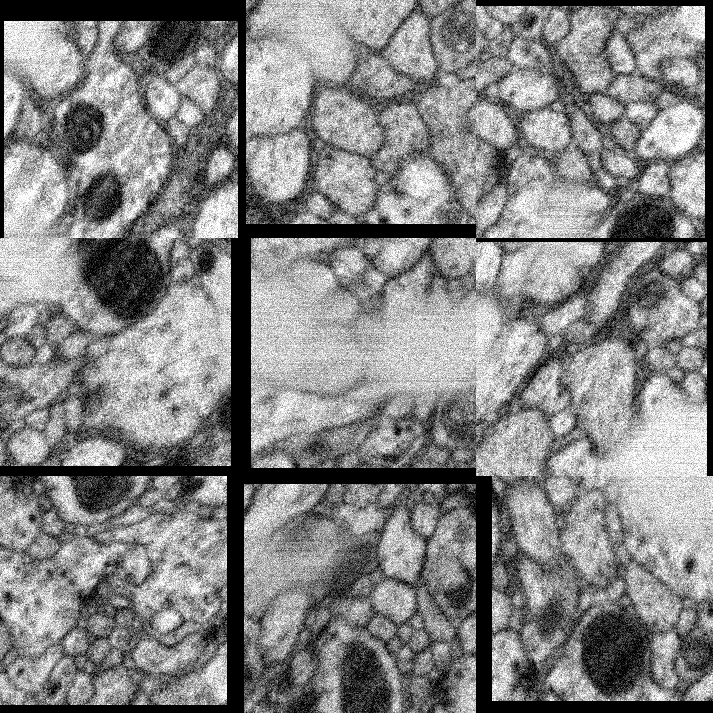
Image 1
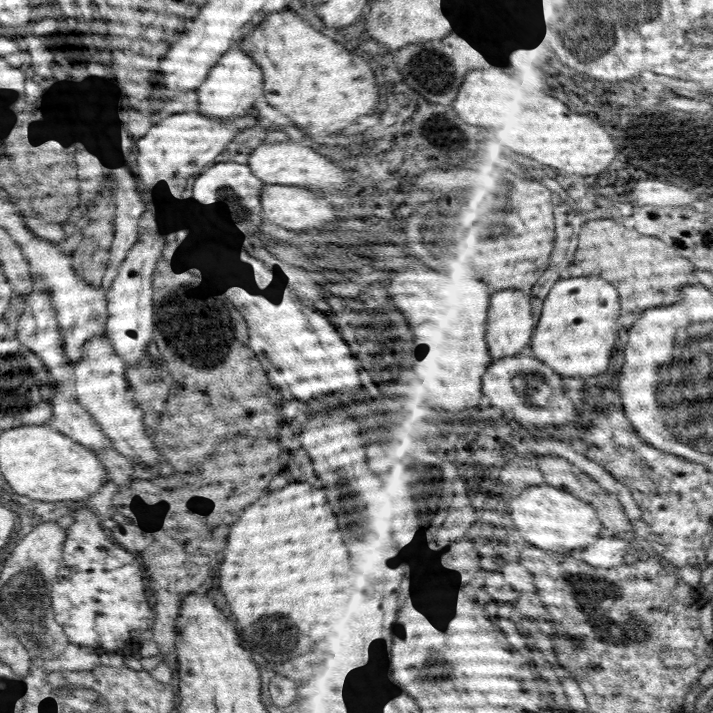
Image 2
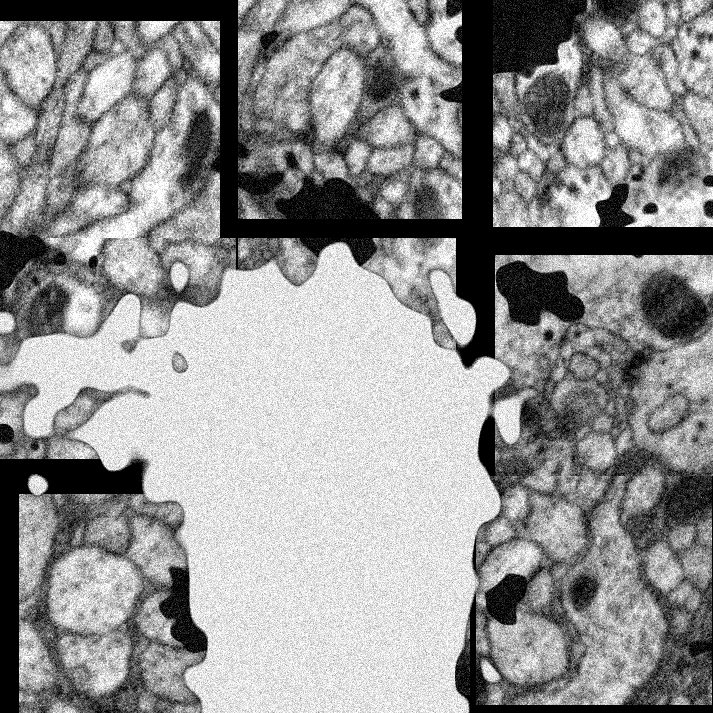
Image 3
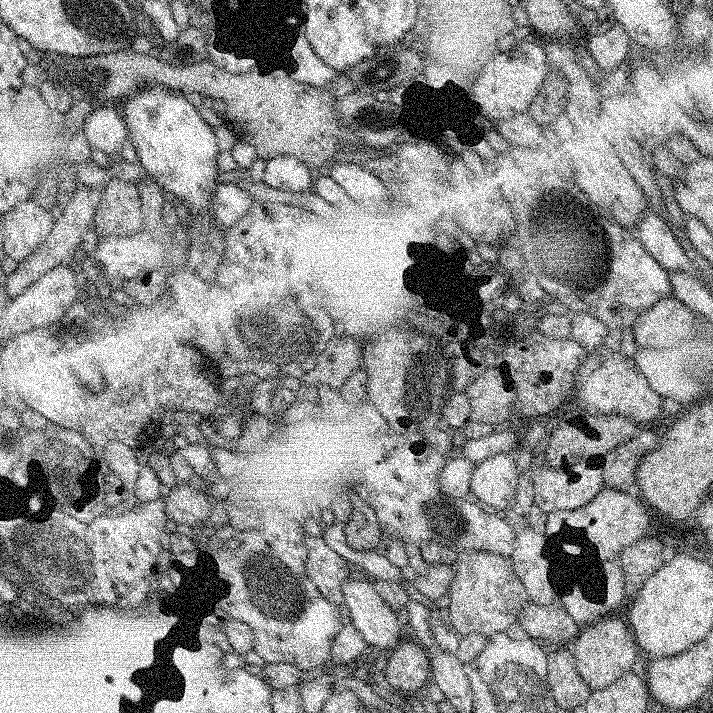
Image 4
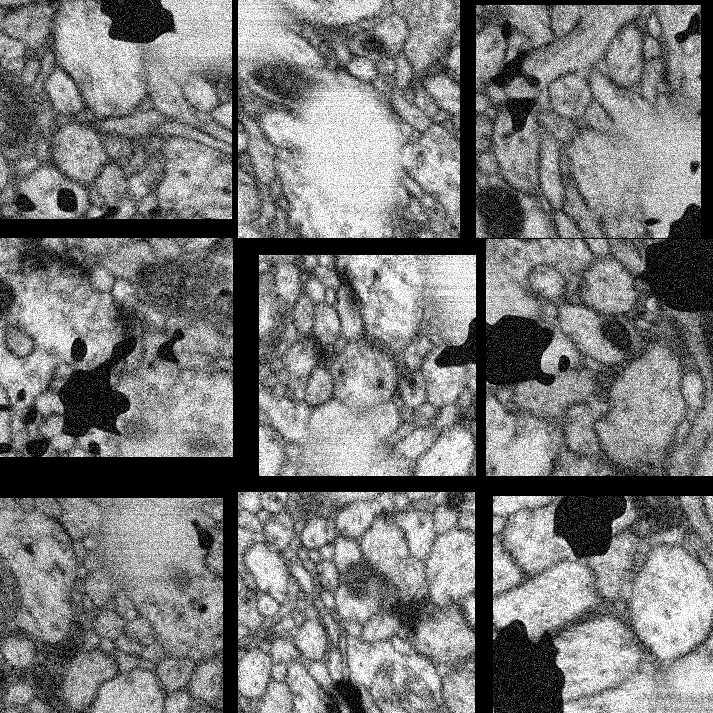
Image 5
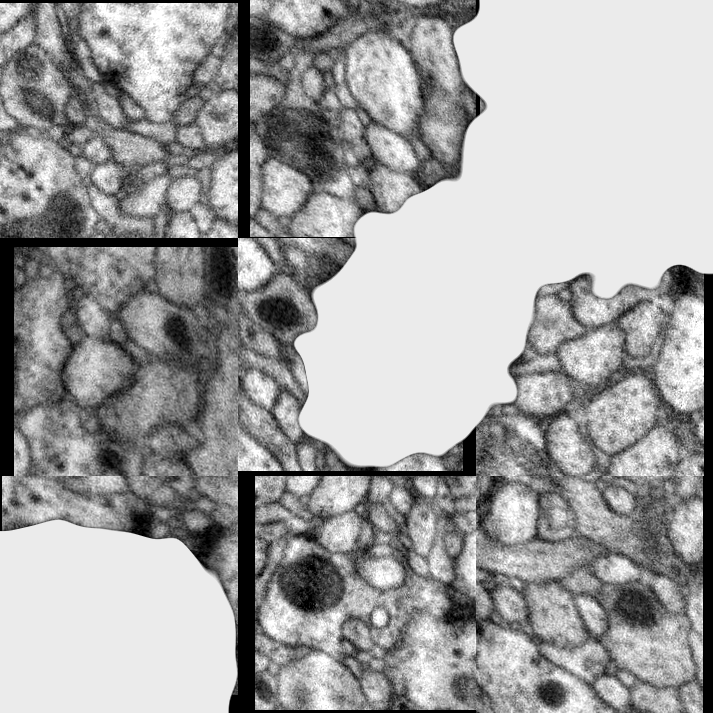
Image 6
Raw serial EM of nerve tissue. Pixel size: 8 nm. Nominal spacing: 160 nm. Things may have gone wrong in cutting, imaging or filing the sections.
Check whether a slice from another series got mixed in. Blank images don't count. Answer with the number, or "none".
2

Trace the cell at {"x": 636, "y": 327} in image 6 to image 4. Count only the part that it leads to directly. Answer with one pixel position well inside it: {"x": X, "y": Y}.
{"x": 640, "y": 560}

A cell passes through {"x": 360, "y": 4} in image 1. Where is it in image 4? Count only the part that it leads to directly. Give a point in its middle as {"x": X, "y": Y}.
{"x": 600, "y": 531}

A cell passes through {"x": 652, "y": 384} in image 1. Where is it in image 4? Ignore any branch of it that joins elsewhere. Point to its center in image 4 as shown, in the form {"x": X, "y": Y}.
{"x": 494, "y": 482}

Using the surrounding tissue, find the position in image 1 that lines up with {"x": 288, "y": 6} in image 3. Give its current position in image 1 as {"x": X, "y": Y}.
{"x": 273, "y": 513}

